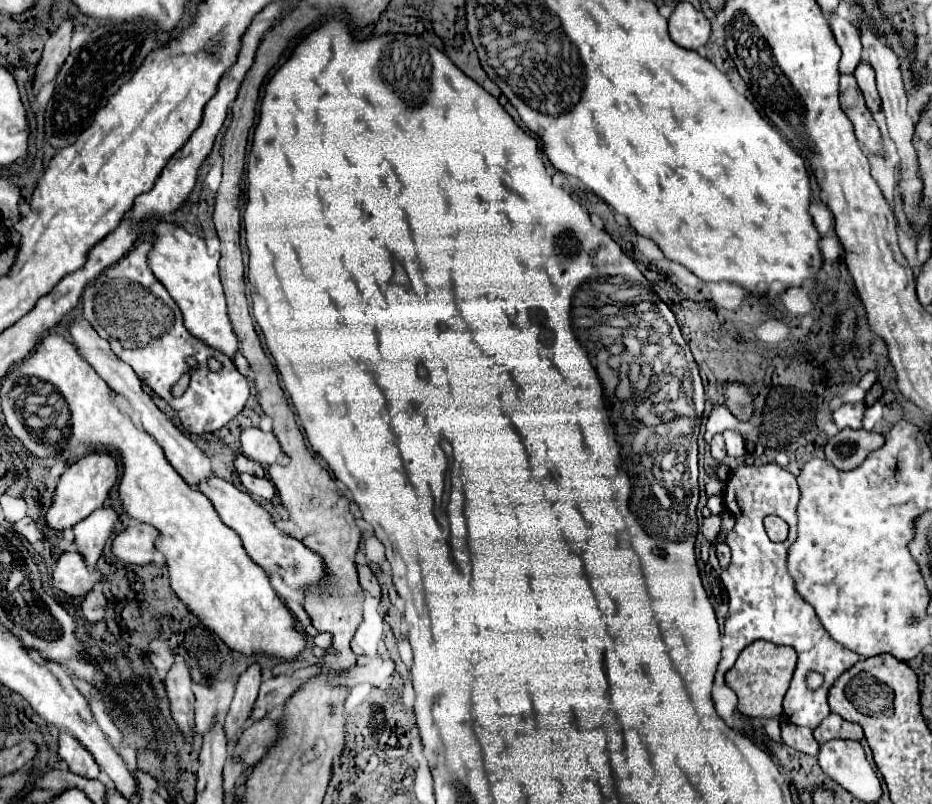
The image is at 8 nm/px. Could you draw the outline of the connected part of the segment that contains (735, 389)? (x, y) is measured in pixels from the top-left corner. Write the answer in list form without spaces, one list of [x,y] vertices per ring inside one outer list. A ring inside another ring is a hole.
[[[725,384],[725,394],[727,394],[727,408],[739,418],[739,420],[749,420],[753,406],[749,402],[749,392],[741,384]]]

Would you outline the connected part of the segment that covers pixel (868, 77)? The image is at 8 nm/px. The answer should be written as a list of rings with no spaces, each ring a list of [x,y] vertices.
[[[861,60],[861,62],[857,64],[853,76],[855,76],[855,80],[857,80],[857,84],[859,84],[859,88],[861,88],[863,96],[865,96],[867,108],[869,108],[871,112],[875,112],[875,110],[879,108],[879,104],[881,104],[881,98],[879,98],[877,88],[875,88],[875,72],[873,72],[871,64],[865,62],[865,60]]]

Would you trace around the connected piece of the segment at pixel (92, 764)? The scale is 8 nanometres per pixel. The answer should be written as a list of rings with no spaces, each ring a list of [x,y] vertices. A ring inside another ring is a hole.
[[[69,732],[59,734],[59,756],[69,764],[69,770],[73,774],[85,776],[85,778],[97,778],[99,776],[99,764],[93,760],[93,754],[69,736]]]

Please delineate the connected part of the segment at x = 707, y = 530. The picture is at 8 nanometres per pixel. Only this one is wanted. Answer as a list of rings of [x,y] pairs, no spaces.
[[[713,514],[713,516],[705,518],[705,520],[703,520],[703,526],[701,526],[703,536],[705,536],[707,540],[713,540],[713,538],[721,532],[721,522],[723,522],[721,514]]]

